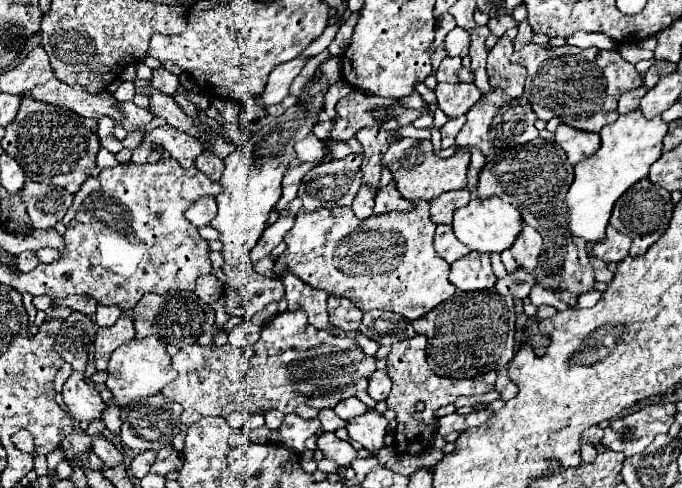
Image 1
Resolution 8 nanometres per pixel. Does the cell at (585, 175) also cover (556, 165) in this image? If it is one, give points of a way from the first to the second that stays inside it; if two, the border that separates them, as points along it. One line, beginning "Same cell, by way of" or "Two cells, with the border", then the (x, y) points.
Two cells, with the border (574, 166), (574, 182), (570, 185), (565, 198), (566, 205), (568, 206), (569, 228), (574, 235), (581, 236), (587, 242)

